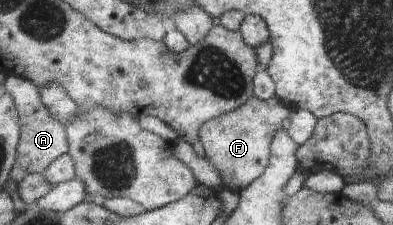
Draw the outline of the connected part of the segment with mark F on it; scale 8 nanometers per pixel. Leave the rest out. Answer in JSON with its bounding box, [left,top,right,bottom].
[199,95,292,193]

